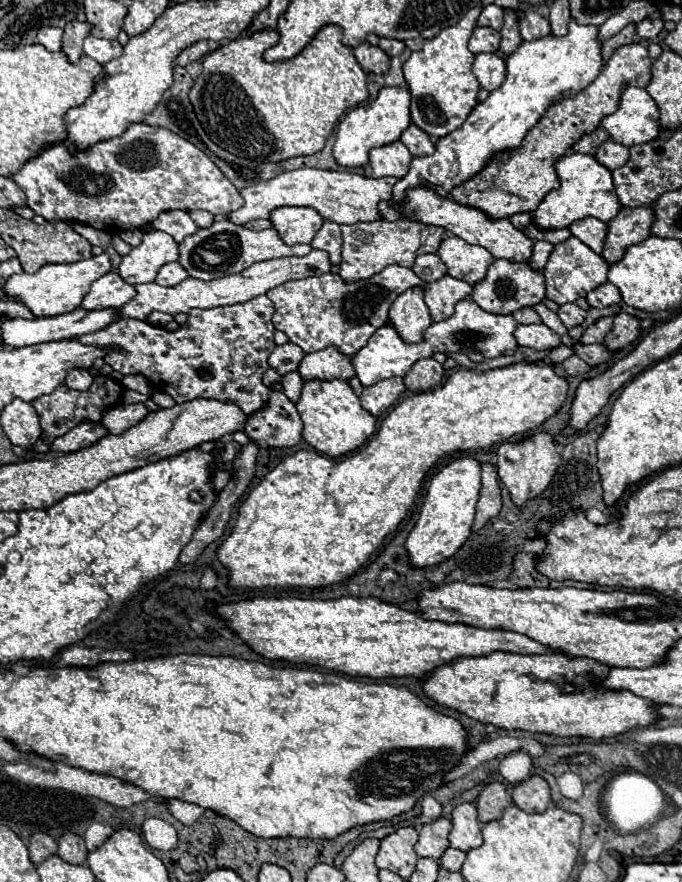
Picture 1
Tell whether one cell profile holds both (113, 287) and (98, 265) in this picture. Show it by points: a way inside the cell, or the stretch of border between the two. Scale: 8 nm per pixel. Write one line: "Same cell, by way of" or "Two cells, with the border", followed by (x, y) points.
Two cells, with the border (78, 309), (82, 299), (91, 291), (93, 282), (101, 278), (103, 274), (116, 270)

